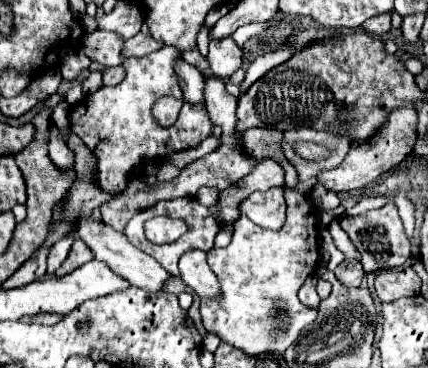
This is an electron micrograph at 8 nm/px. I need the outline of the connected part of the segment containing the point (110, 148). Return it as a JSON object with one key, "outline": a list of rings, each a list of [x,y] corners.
{"outline":[[[163,46],[157,52],[151,52],[143,58],[127,58],[125,60],[125,70],[127,76],[121,84],[117,86],[101,86],[97,92],[85,96],[83,100],[79,100],[77,104],[73,104],[73,108],[67,108],[67,118],[69,118],[69,132],[77,134],[85,146],[93,152],[93,156],[97,158],[97,168],[93,174],[95,184],[111,194],[111,196],[119,196],[135,178],[139,178],[143,174],[143,168],[149,164],[161,164],[163,160],[159,158],[169,158],[173,152],[181,152],[187,148],[197,146],[199,142],[203,142],[203,138],[209,138],[213,134],[213,122],[205,110],[205,106],[191,106],[191,104],[183,104],[177,122],[171,128],[161,128],[153,122],[151,116],[151,106],[157,98],[161,96],[175,96],[175,98],[183,98],[181,88],[179,88],[179,80],[177,74],[173,70],[175,60],[182,59],[182,53],[173,46]]]}

